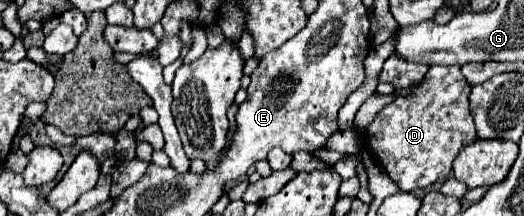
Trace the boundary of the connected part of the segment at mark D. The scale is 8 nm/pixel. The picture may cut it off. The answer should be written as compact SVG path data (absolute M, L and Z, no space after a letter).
M431 66L417 90L409 96L395 96L365 128L369 148L385 172L399 184L401 192L447 180L461 148L477 140L469 112L469 92L471 86L461 74L461 66Z

